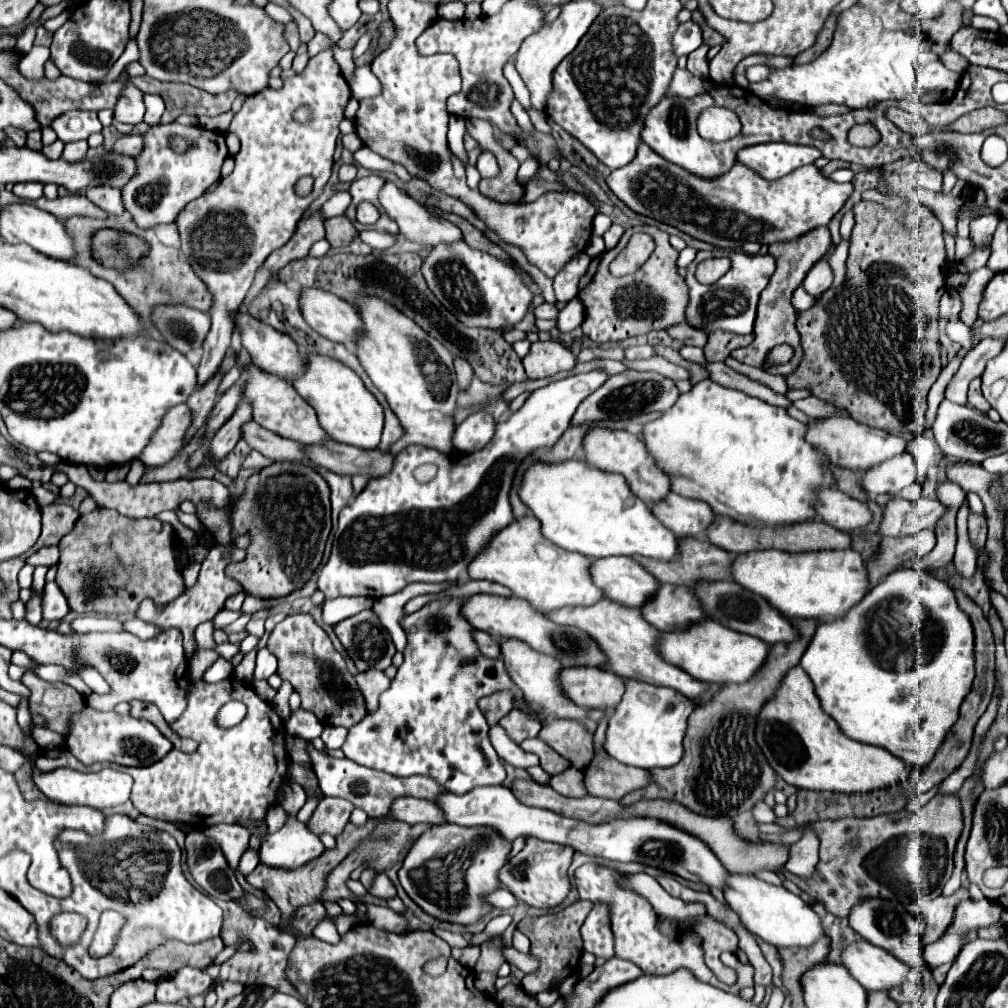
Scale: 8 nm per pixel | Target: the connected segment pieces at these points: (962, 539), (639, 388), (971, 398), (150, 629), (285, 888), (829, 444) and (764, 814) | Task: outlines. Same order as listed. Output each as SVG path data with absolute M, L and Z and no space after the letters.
M962 505L960 507L960 513L956 517L956 525L958 525L958 545L956 545L956 555L954 555L954 567L956 567L956 573L960 577L972 579L976 575L976 553L970 547L970 541L968 541L966 519L968 519L968 505Z
M624 371L620 375L612 375L606 379L604 385L600 385L592 395L588 395L576 415L572 417L572 425L582 425L582 423L598 423L604 419L630 419L634 415L644 413L664 413L668 411L676 399L678 399L678 389L672 379L662 377L660 373L638 373L638 371Z
M972 379L972 383L970 383L970 387L968 387L968 405L972 405L974 409L978 409L978 411L984 411L984 413L988 413L992 407L990 407L990 403L984 399L984 395L982 395L982 389L980 389L980 379Z
M128 619L128 621L124 621L124 627L126 627L127 632L134 633L142 639L154 639L156 635L164 633L162 627L158 627L154 623L146 623L142 619Z
M368 819L368 823L366 823L364 827L358 827L358 829L356 829L352 823L348 823L346 829L340 833L340 837L336 837L336 847L334 847L334 849L328 849L324 855L320 855L318 859L314 859L312 863L308 863L308 865L304 865L304 867L300 867L300 869L296 869L296 871L284 871L284 869L276 869L276 867L258 865L258 867L246 877L248 883L252 883L254 887L262 887L262 889L268 893L270 901L280 909L280 913L282 913L282 923L278 925L278 929L280 929L282 933L294 935L294 925L292 925L294 913L296 913L302 905L312 903L312 901L320 895L320 891L322 891L324 885L326 885L326 875L328 875L350 851L354 851L358 843L366 841L366 839L372 835L372 831L378 827L378 823L380 823L378 819Z
M838 417L816 419L810 425L810 431L806 437L814 447L822 449L830 457L832 463L836 463L838 467L858 471L858 473L868 471L870 467L876 467L876 465L908 451L908 441L904 437L892 435L892 433L886 433L882 429L874 429L868 425L860 425L854 419L838 419Z
M764 801L756 803L756 807L754 807L754 817L756 817L758 823L774 823L774 821L776 821L774 811L772 811Z

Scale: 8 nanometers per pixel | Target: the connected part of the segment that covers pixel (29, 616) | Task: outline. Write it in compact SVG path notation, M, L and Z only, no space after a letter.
M32 588L32 599L26 603L26 621L32 625L40 625L42 621L42 607L40 607L40 597L38 593Z

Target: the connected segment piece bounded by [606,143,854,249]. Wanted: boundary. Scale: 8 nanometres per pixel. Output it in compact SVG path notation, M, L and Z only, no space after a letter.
M640 143L636 159L616 171L610 173L606 179L608 187L614 191L614 195L624 201L632 211L652 217L656 221L668 223L700 241L706 241L714 247L722 249L734 249L740 247L746 241L756 241L762 245L772 245L772 243L786 243L786 241L796 241L798 237L806 235L806 231L812 231L816 227L828 227L830 219L844 207L846 199L854 193L852 183L836 183L826 177L816 169L816 165L804 165L792 173L788 173L782 179L776 181L766 181L758 173L754 173L750 167L736 163L724 177L720 179L698 179L684 171L678 165L668 163L660 155L656 155L646 143Z

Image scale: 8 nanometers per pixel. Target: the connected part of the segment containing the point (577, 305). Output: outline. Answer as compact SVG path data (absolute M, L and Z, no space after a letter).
M575 297L560 311L558 329L560 329L560 333L570 333L572 329L580 326L582 321L584 321L583 305L579 298Z

